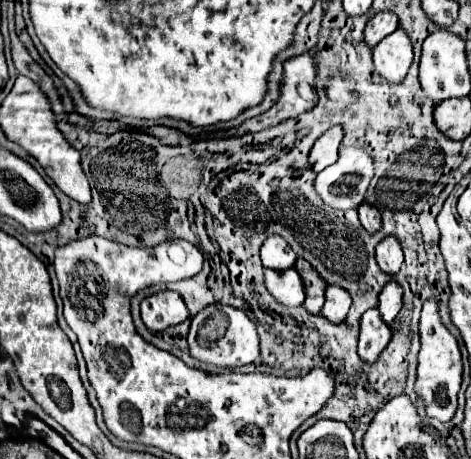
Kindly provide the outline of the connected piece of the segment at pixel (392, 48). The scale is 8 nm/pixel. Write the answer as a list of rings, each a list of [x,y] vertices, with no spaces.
[[[396,29],[374,47],[374,65],[390,83],[398,83],[406,77],[412,57],[412,41],[404,29]]]

